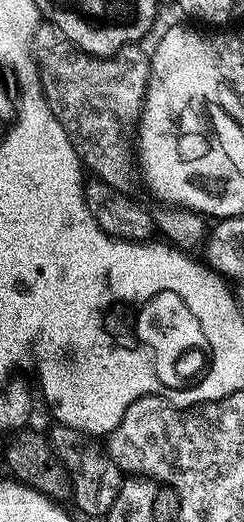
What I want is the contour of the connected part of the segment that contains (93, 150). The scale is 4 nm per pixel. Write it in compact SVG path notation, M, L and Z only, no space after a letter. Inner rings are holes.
M44 22L40 27L36 28L32 34L32 59L36 61L36 71L40 78L40 90L42 93L42 99L50 106L50 110L54 114L54 118L58 118L58 122L62 126L65 137L74 146L76 155L80 157L81 165L85 169L93 168L95 175L102 182L106 182L114 190L119 192L131 193L132 187L135 186L136 180L138 184L138 164L134 159L134 137L138 132L138 125L140 123L140 112L144 109L144 95L148 89L148 62L150 59L147 51L143 52L143 47L133 46L131 48L123 48L118 50L113 56L105 56L103 58L99 56L87 56L82 51L79 51L72 47L63 36L59 35L55 28L51 24Z

